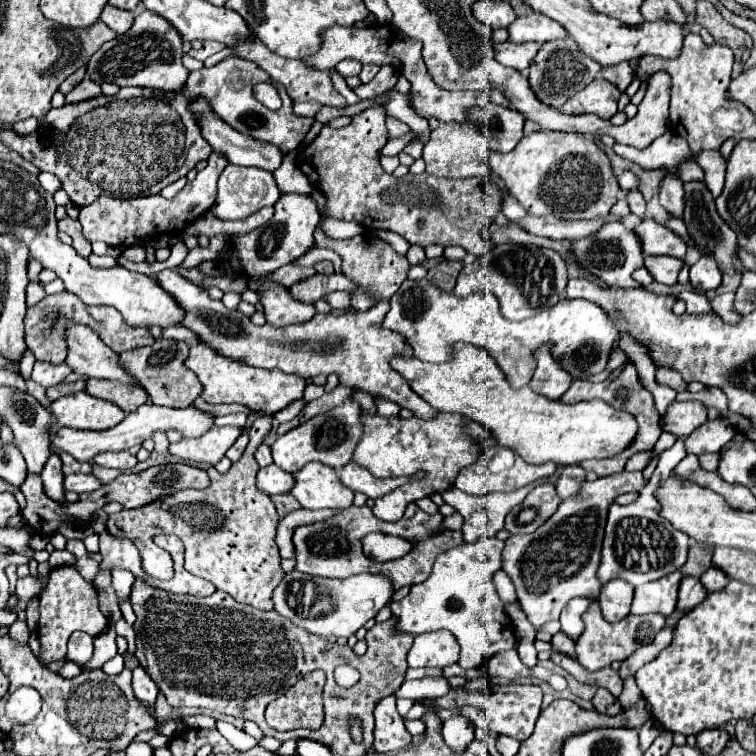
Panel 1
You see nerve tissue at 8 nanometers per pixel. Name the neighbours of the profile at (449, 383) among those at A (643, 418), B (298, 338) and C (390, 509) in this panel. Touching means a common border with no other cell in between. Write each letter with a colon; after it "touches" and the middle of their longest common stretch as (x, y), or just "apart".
A: touches (615, 408)
B: touches (407, 381)
C: touches (454, 413)

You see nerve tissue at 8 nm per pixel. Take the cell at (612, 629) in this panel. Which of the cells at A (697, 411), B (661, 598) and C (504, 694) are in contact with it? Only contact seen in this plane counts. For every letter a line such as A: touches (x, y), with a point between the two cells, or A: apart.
A: apart
B: touches (648, 613)
C: apart

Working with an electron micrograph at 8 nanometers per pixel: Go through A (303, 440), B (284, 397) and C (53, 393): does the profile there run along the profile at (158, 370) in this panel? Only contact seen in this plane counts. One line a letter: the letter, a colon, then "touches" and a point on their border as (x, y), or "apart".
A: apart
B: touches (192, 370)
C: apart

